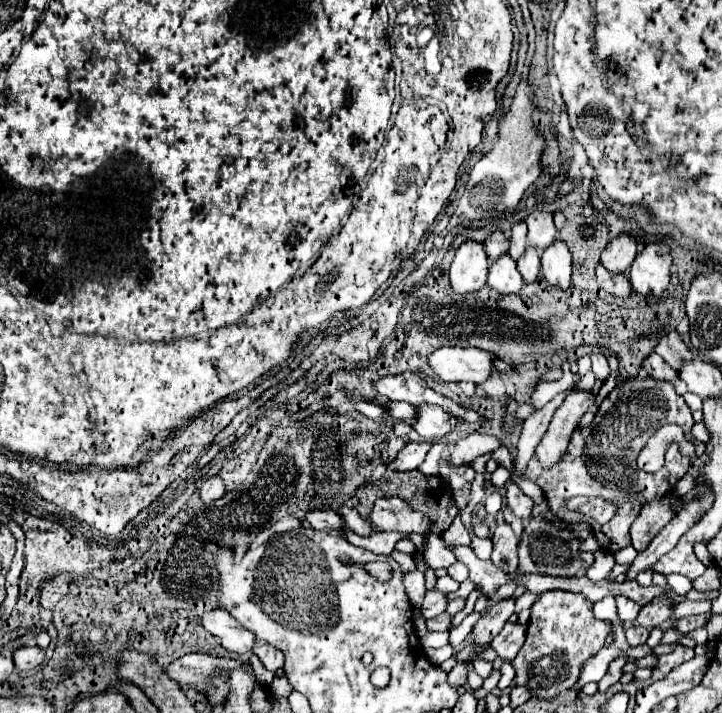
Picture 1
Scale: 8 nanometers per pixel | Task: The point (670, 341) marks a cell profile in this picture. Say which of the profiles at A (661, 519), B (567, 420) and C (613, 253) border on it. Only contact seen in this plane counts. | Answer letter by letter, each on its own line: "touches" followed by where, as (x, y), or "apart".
A: apart
B: apart
C: apart

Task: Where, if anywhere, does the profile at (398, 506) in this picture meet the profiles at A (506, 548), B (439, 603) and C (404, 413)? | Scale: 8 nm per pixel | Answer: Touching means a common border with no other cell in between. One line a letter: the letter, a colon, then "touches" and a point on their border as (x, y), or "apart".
A: apart
B: apart
C: apart

